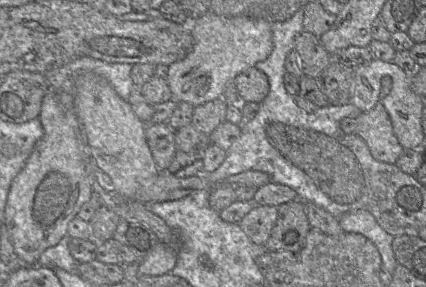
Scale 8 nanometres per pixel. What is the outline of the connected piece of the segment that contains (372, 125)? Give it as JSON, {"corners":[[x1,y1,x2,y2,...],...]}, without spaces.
{"corners":[[382,104,356,117,356,134,365,141,372,156,381,162,395,164,404,150]]}

